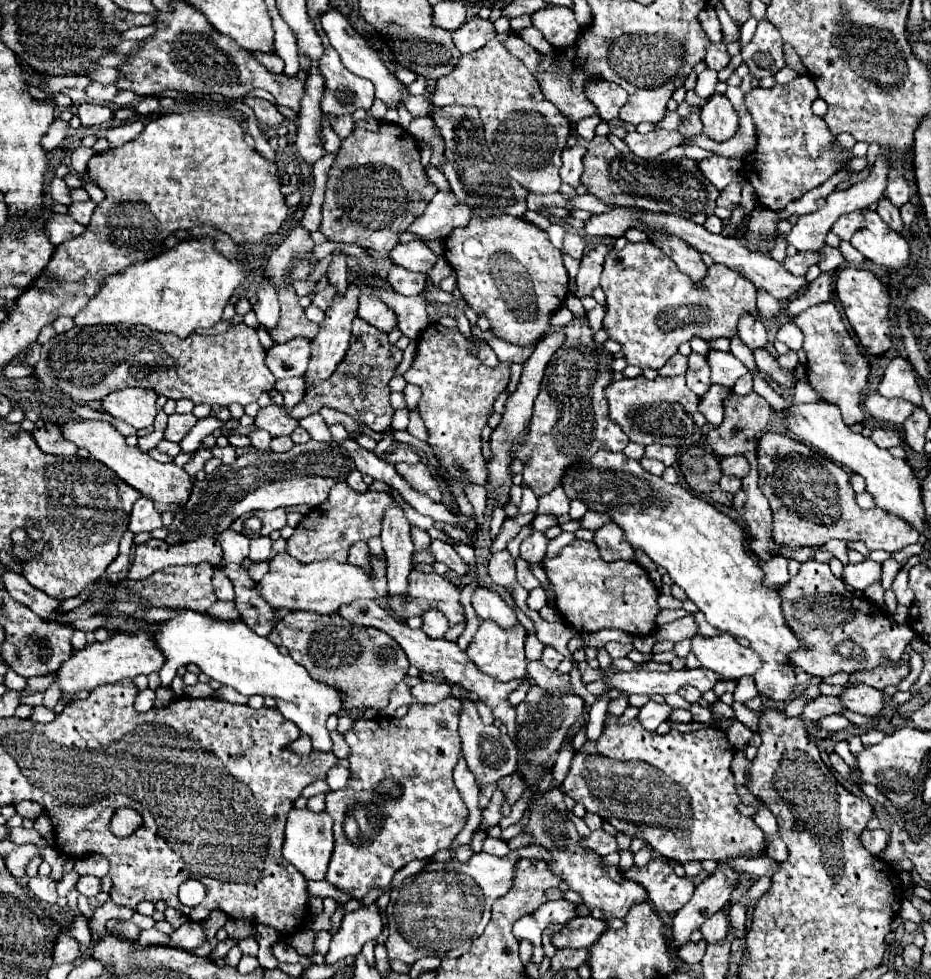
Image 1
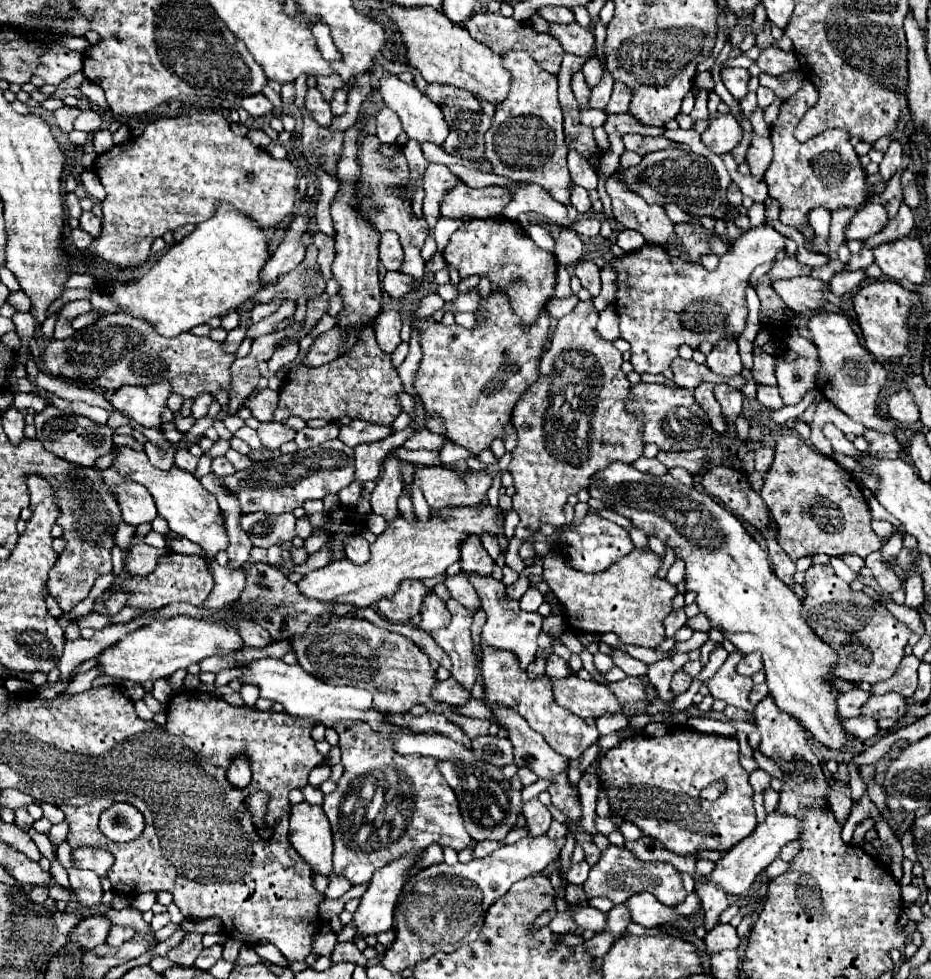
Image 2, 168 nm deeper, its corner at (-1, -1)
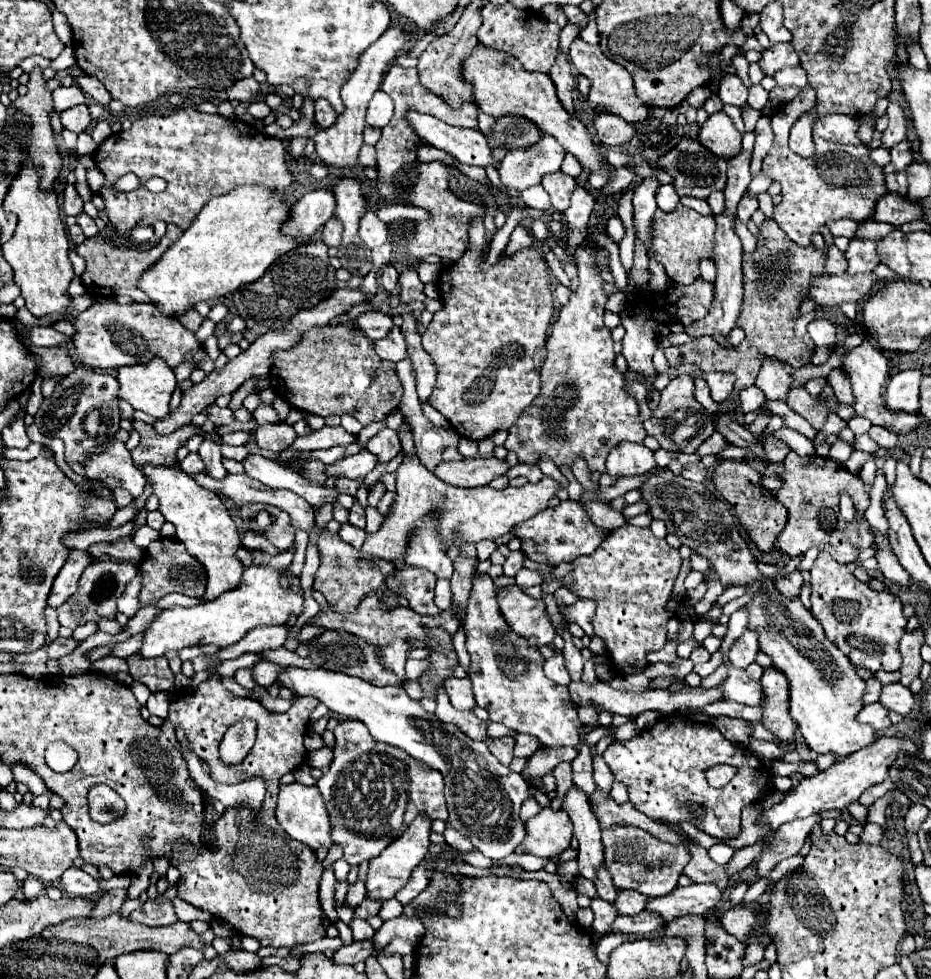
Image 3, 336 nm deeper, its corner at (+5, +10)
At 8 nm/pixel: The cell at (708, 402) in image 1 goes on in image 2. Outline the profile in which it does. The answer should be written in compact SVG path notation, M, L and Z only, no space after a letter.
M715 385L713 393L715 393L715 399L719 401L719 405L723 409L723 417L727 421L735 421L739 411L741 411L741 405L743 405L743 393L735 391L729 385Z

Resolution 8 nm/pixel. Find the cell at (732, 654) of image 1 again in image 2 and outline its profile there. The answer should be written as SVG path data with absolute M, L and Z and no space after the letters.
M755 651L755 653L749 653L749 655L743 655L741 663L737 665L737 673L741 675L755 675L757 671L763 669L763 663L761 663L761 655Z

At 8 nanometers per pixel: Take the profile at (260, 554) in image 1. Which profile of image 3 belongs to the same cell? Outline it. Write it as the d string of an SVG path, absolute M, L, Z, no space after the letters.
M245 532L245 536L243 536L243 546L245 546L247 550L263 550L263 552L267 552L267 554L277 554L277 548L273 548L273 546L269 544L269 540L263 538L263 536L259 536L257 532Z

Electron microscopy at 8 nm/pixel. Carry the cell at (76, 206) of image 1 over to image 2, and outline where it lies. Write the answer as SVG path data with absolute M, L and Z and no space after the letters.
M85 211L85 213L81 215L79 223L81 223L81 229L87 231L89 235L93 235L93 237L97 237L97 235L101 233L101 221L99 221L93 213L87 213L87 211Z

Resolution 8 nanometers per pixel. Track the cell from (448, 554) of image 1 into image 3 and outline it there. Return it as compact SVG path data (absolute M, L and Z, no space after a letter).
M513 584L509 588L497 588L497 604L505 622L515 634L523 638L537 638L537 646L553 640L555 628L543 600L527 596L517 584Z

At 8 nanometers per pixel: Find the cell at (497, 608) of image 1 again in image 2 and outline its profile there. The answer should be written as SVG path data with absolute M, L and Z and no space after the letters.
M459 573L459 575L453 575L453 577L445 577L445 587L447 587L447 591L451 593L451 597L453 599L457 599L461 605L465 605L467 609L471 609L471 611L475 611L477 607L481 607L481 599L479 599L479 595L475 593L475 589L471 587L471 583L469 583L469 579L463 575L463 573Z

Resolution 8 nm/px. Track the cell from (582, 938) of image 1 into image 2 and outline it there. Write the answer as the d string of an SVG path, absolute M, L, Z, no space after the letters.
M621 903L621 905L615 905L609 913L609 923L607 923L607 929L609 933L625 933L627 925L631 923L631 915L627 915L627 905Z

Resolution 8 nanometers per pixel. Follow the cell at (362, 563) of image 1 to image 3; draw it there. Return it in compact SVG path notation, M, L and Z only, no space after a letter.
M343 524L343 526L341 526L341 530L339 530L339 536L341 536L341 540L343 540L343 542L351 544L353 548L361 548L361 544L365 542L367 532L365 532L365 530L361 530L361 528L357 528L357 526Z

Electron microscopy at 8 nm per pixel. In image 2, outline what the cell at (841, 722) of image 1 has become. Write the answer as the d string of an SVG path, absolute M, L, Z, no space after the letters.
M861 715L861 717L855 717L855 719L847 719L847 721L843 721L847 727L847 731L849 733L853 733L855 737L859 737L859 739L871 739L871 737L875 737L877 733L879 733L879 727L877 727L877 721L875 719L871 719L871 717L865 717L865 715Z

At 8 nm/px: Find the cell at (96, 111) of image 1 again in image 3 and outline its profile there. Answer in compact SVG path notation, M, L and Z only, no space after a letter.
M79 104L79 106L73 106L65 112L61 112L61 124L71 130L71 132L85 132L89 126L91 126L93 118L89 116L89 110L87 110L87 104Z

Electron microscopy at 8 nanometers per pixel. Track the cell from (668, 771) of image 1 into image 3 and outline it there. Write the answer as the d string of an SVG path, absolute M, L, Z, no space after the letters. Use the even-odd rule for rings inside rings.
M667 714L657 720L655 726L639 732L631 740L619 742L615 740L613 744L607 746L603 760L611 768L615 782L621 782L629 790L629 800L631 804L647 814L651 820L665 822L665 824L681 824L681 822L691 822L699 830L725 840L725 838L735 838L741 832L741 810L745 806L755 804L765 792L765 768L763 764L745 748L739 744L729 742L717 728L701 722L687 722L683 714ZM715 764L731 764L737 768L737 774L731 778L731 782L725 788L711 788L705 780L705 770L715 766Z

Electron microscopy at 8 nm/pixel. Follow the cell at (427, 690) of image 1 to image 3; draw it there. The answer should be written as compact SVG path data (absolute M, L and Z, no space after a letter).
M447 678L443 682L449 698L451 698L451 704L457 708L457 710L471 710L475 706L475 700L473 700L473 690L471 690L471 684L469 684L469 678Z

